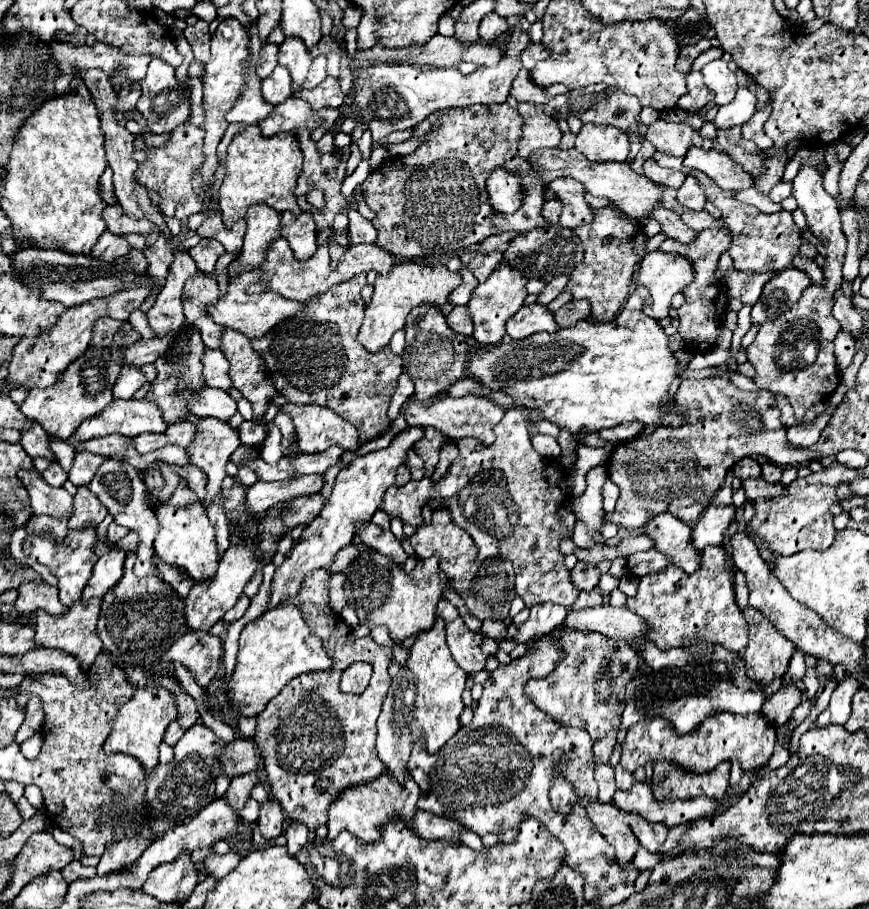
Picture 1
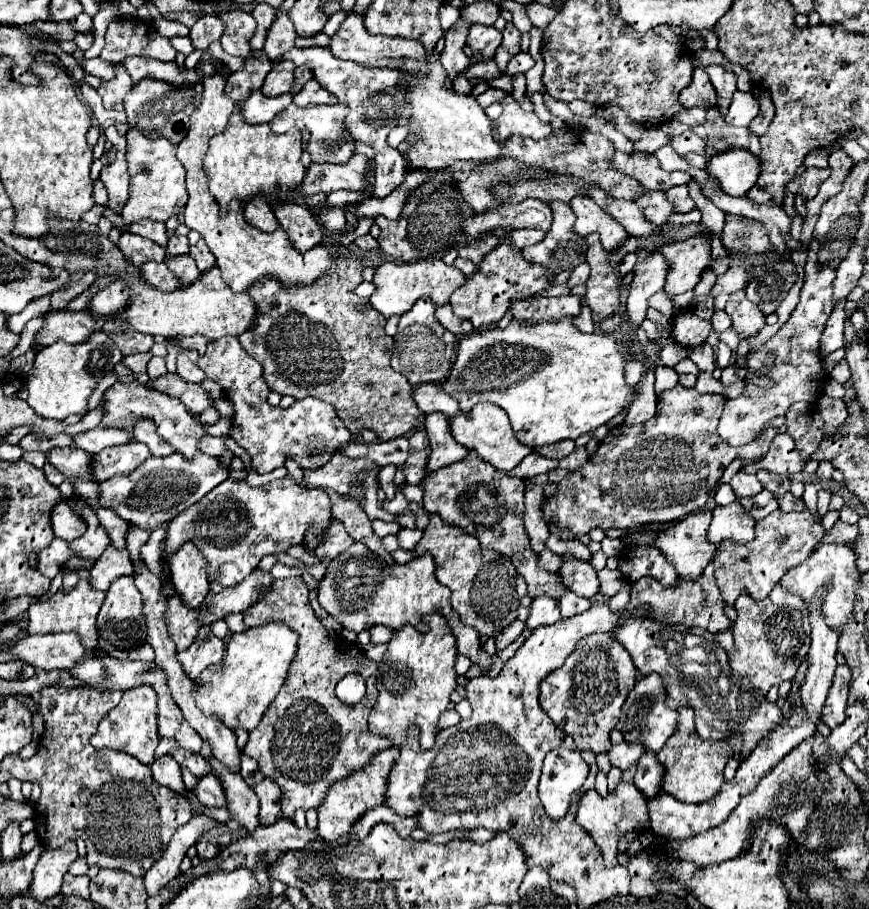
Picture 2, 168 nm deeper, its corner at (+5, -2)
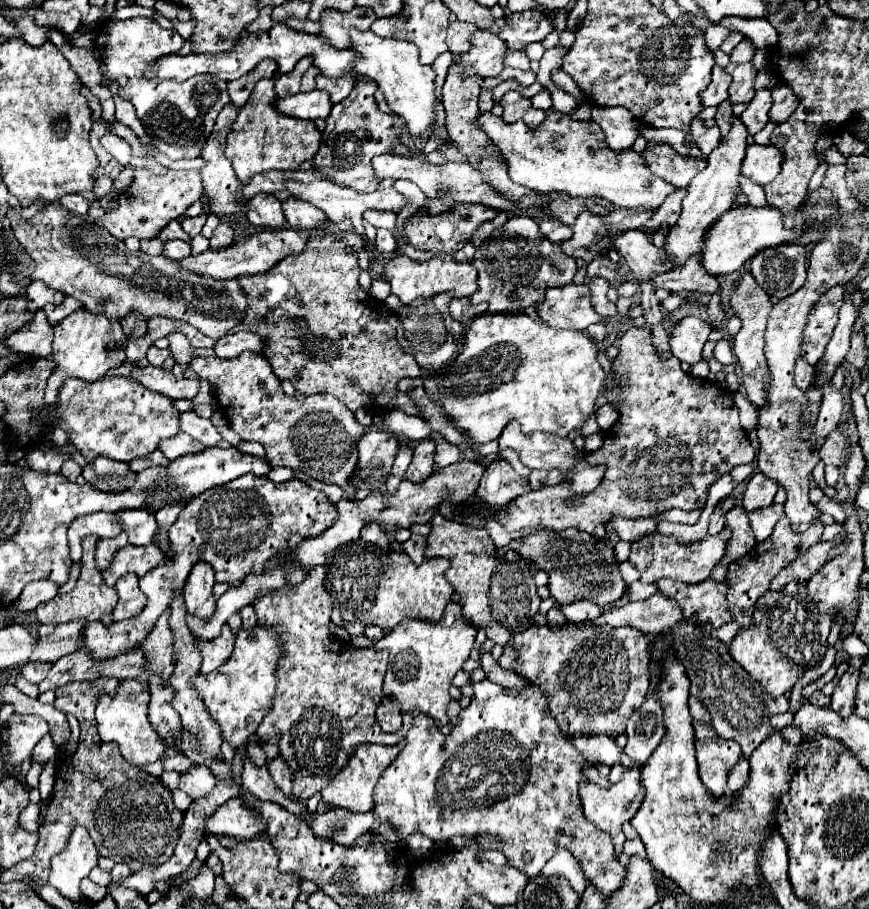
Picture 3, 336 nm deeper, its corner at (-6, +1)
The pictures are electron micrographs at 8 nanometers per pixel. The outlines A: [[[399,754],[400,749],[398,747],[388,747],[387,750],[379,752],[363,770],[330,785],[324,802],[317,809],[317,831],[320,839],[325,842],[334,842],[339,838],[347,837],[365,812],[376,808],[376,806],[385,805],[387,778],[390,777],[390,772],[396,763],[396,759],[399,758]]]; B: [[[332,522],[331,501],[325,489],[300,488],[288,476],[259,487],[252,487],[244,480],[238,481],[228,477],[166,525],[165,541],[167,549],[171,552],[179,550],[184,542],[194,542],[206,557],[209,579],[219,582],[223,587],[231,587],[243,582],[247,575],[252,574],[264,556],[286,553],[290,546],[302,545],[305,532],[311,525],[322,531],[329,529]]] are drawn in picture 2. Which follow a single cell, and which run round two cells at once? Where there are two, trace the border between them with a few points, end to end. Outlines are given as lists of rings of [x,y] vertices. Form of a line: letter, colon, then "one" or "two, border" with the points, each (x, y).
A: one
B: one

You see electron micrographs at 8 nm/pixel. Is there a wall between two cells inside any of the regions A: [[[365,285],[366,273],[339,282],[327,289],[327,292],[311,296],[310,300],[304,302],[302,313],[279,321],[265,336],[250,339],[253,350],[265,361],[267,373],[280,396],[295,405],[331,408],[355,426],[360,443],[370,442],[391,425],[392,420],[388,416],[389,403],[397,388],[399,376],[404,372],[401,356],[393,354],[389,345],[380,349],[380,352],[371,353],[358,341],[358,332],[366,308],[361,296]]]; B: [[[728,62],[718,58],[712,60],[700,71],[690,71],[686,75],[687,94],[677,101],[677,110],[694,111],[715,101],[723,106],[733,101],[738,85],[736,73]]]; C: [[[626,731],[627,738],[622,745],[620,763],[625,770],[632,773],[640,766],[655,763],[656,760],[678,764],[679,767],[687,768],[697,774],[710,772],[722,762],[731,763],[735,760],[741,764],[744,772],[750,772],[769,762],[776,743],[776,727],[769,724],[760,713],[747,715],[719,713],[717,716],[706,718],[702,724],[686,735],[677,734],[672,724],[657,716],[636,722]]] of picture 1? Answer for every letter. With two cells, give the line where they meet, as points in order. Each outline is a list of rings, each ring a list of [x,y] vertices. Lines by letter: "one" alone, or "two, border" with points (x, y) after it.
A: one
B: two, border (700, 71), (704, 83), (714, 93), (714, 99)
C: one

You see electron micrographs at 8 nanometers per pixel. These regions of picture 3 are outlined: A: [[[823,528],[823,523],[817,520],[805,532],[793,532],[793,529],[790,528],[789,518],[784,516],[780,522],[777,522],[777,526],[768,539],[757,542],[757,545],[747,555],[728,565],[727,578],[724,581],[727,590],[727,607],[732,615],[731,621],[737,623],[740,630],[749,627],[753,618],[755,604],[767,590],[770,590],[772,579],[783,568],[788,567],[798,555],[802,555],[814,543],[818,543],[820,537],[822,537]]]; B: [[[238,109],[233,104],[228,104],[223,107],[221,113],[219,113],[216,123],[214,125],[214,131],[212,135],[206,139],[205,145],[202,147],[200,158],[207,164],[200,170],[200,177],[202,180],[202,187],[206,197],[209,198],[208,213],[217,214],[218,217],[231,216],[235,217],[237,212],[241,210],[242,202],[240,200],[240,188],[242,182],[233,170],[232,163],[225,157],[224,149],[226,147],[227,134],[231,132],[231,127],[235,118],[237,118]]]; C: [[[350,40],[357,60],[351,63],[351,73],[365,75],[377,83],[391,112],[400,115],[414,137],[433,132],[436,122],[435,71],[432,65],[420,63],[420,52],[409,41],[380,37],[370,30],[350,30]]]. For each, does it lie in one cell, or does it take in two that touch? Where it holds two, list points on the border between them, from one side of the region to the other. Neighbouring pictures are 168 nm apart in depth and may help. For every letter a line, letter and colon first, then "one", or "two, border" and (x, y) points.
A: one
B: one
C: one

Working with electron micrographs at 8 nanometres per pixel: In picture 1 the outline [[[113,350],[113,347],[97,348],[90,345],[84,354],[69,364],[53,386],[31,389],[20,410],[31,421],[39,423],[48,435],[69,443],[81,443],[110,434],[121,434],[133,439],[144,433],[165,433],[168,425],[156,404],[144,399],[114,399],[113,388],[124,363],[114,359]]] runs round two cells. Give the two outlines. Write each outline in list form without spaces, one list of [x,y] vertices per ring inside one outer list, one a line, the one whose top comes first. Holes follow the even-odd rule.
[[[90,345],[84,354],[69,364],[53,386],[31,389],[29,396],[20,405],[20,410],[30,417],[31,421],[39,423],[48,435],[67,441],[82,422],[98,415],[114,400],[113,388],[124,363],[114,359],[113,350],[113,347],[97,348]]]
[[[114,399],[111,404],[108,404],[98,415],[92,416],[90,419],[82,422],[75,429],[73,435],[67,439],[67,442],[85,442],[91,438],[110,436],[110,434],[121,434],[121,436],[139,437],[140,434],[163,434],[168,428],[167,423],[162,418],[162,413],[156,404],[148,402],[148,400],[140,399]]]

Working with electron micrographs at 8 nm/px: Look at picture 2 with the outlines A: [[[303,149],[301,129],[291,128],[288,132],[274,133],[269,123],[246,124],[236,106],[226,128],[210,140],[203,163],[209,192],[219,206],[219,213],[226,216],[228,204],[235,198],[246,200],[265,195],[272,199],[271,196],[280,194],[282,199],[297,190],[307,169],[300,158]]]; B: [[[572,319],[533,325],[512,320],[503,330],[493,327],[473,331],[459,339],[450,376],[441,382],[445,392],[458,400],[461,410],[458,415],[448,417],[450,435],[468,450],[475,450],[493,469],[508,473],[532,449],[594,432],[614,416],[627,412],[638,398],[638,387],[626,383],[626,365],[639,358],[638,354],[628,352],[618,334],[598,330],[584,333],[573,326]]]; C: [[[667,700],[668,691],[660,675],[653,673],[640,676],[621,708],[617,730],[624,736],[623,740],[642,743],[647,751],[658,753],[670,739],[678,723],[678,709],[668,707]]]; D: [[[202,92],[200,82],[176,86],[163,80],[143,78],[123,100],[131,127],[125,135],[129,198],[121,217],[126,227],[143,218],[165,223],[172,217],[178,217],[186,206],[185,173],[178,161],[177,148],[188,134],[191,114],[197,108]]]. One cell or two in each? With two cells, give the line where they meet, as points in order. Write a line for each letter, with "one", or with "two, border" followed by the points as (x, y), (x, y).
A: one
B: two, border (461, 412), (467, 412), (479, 401), (494, 403), (507, 415), (513, 435), (531, 449)
C: one
D: two, border (131, 128), (139, 129), (149, 137), (162, 135), (177, 143)

